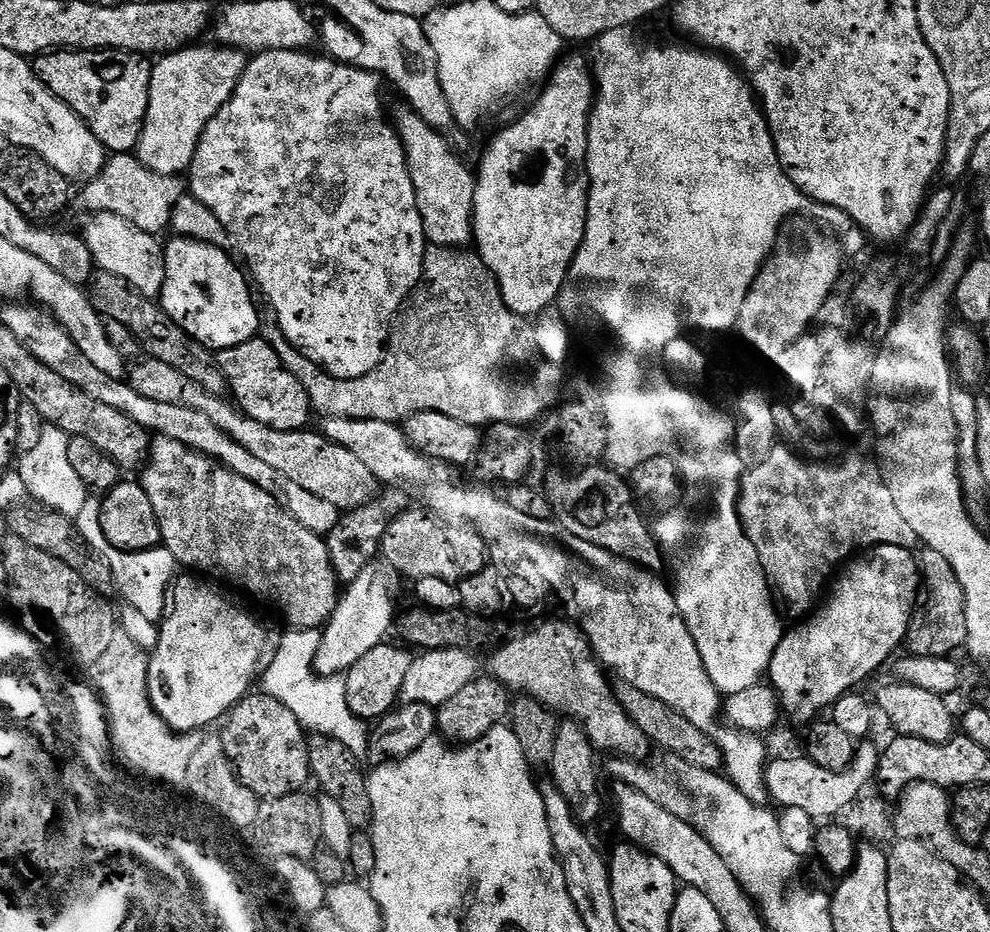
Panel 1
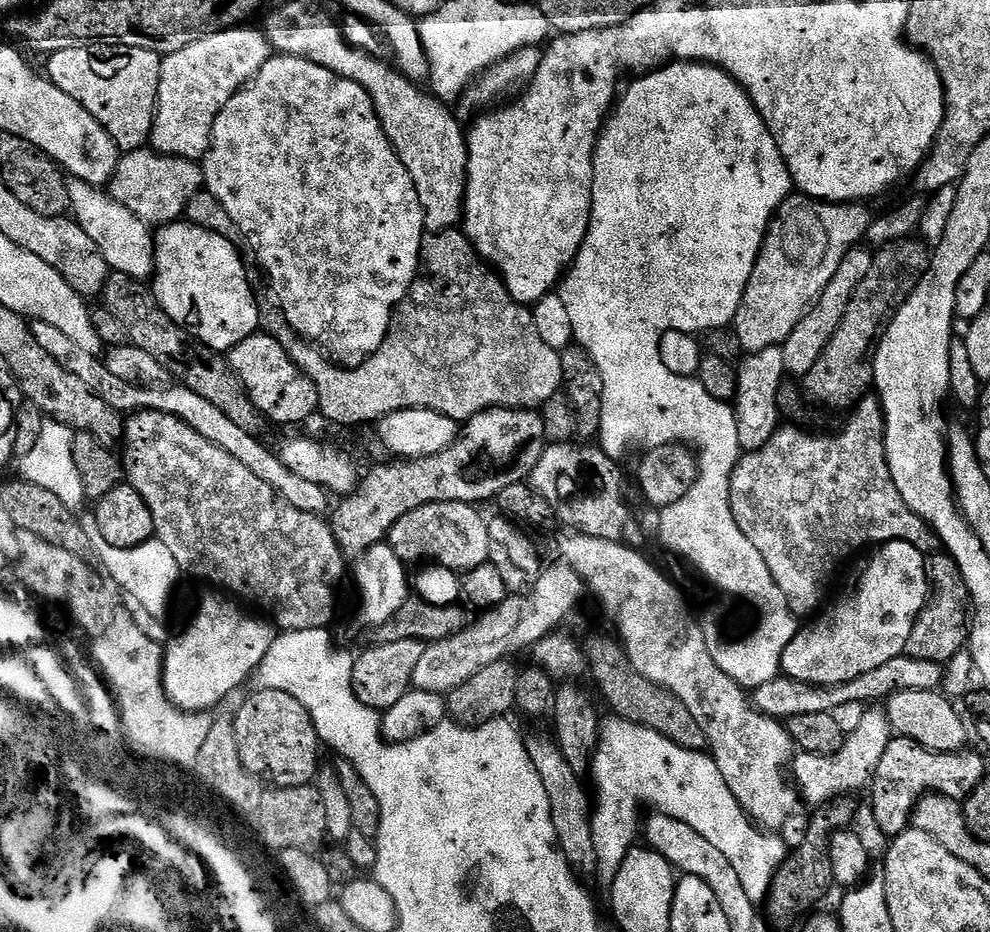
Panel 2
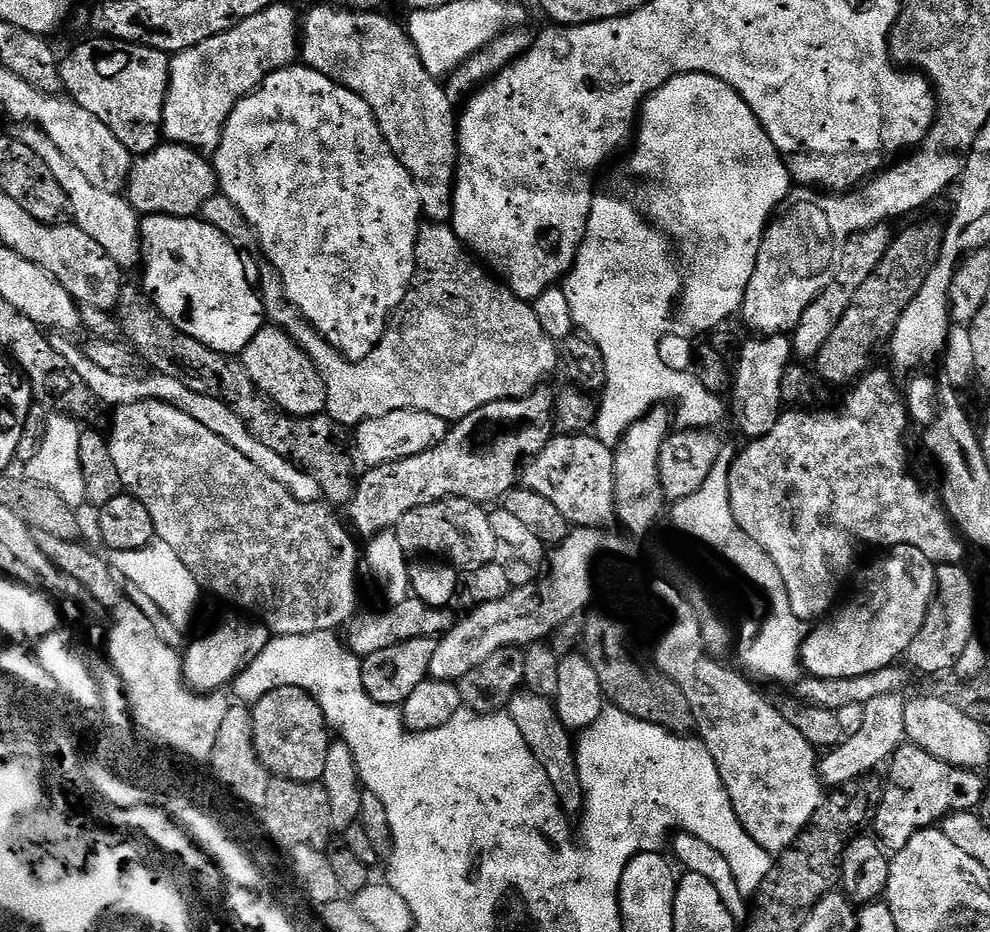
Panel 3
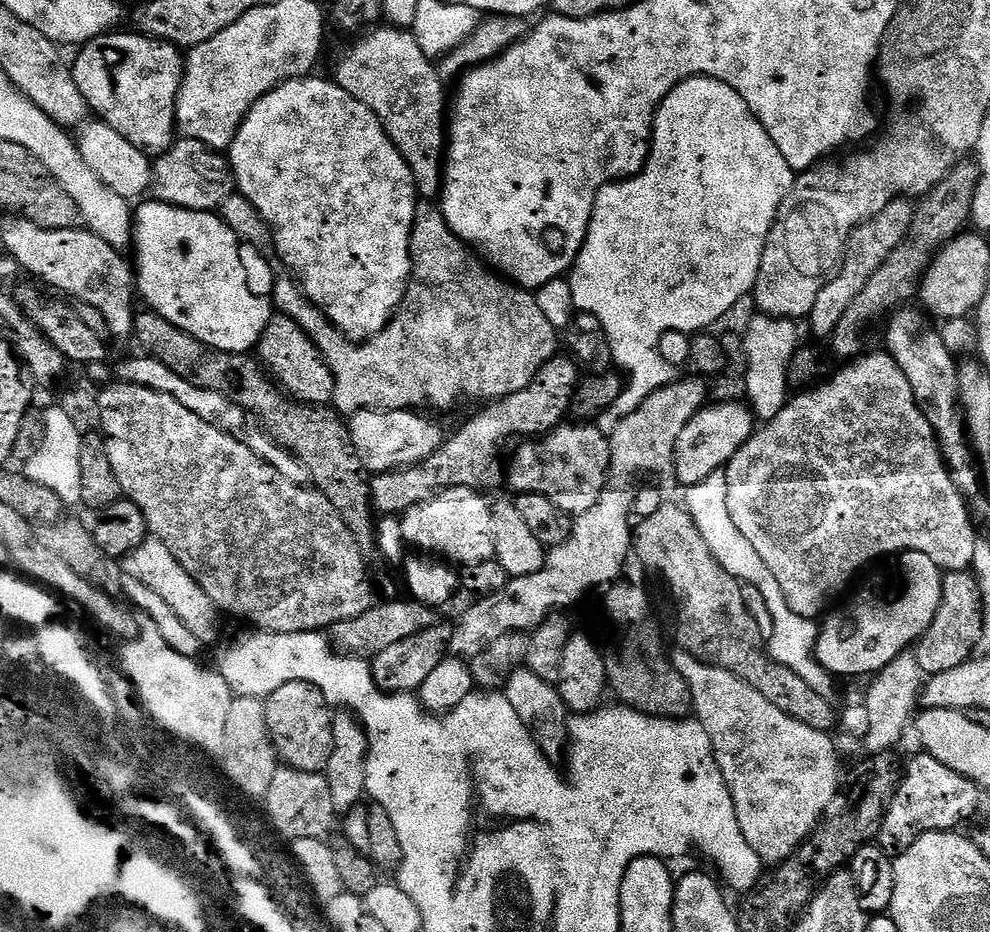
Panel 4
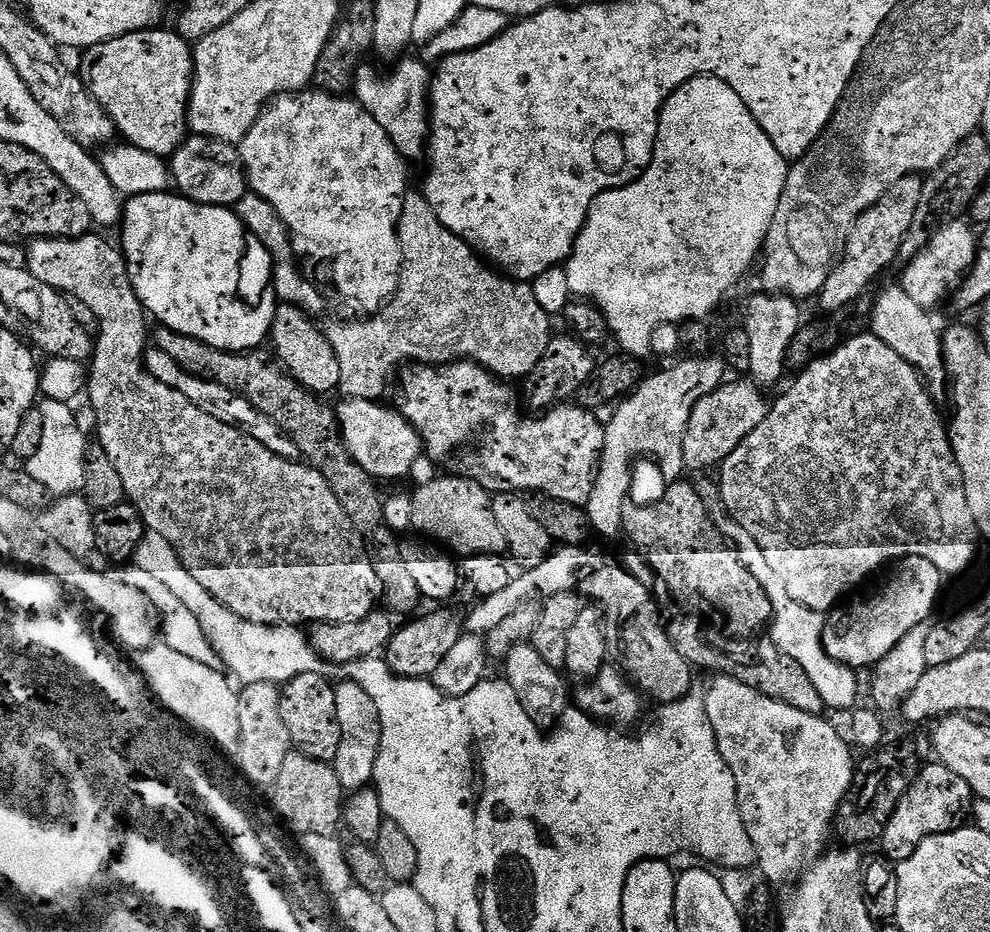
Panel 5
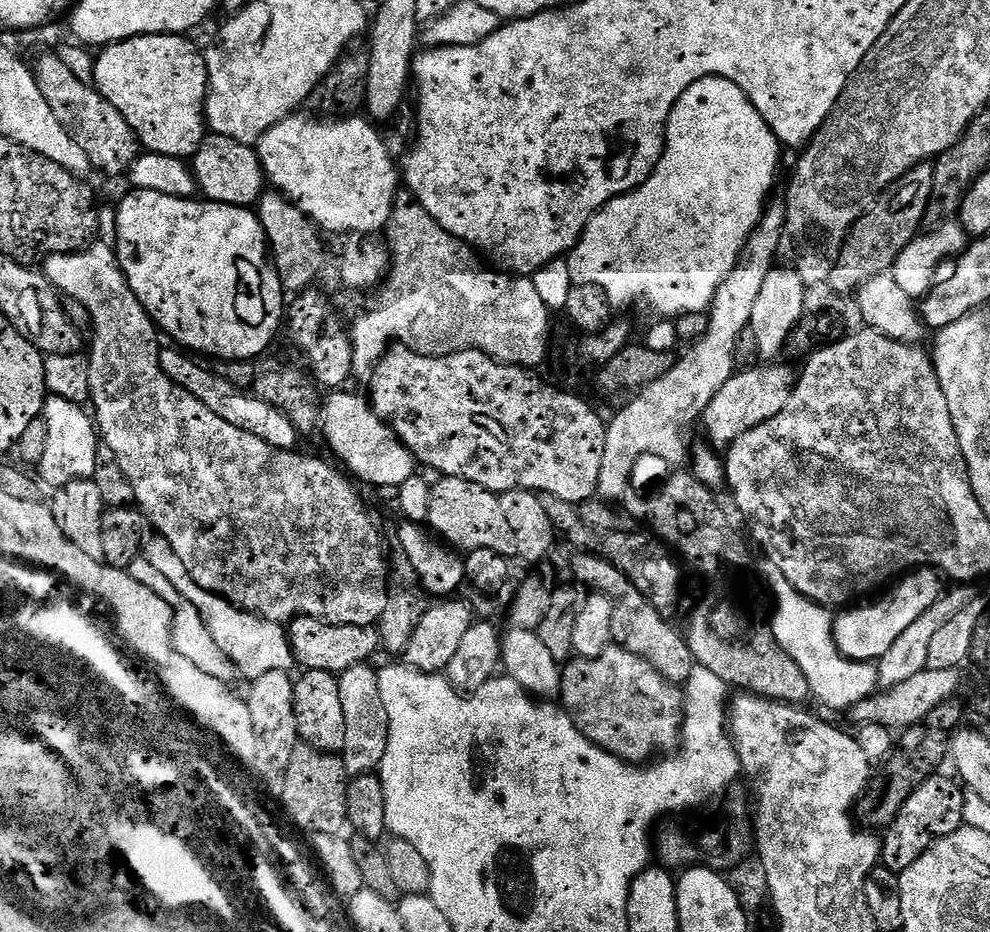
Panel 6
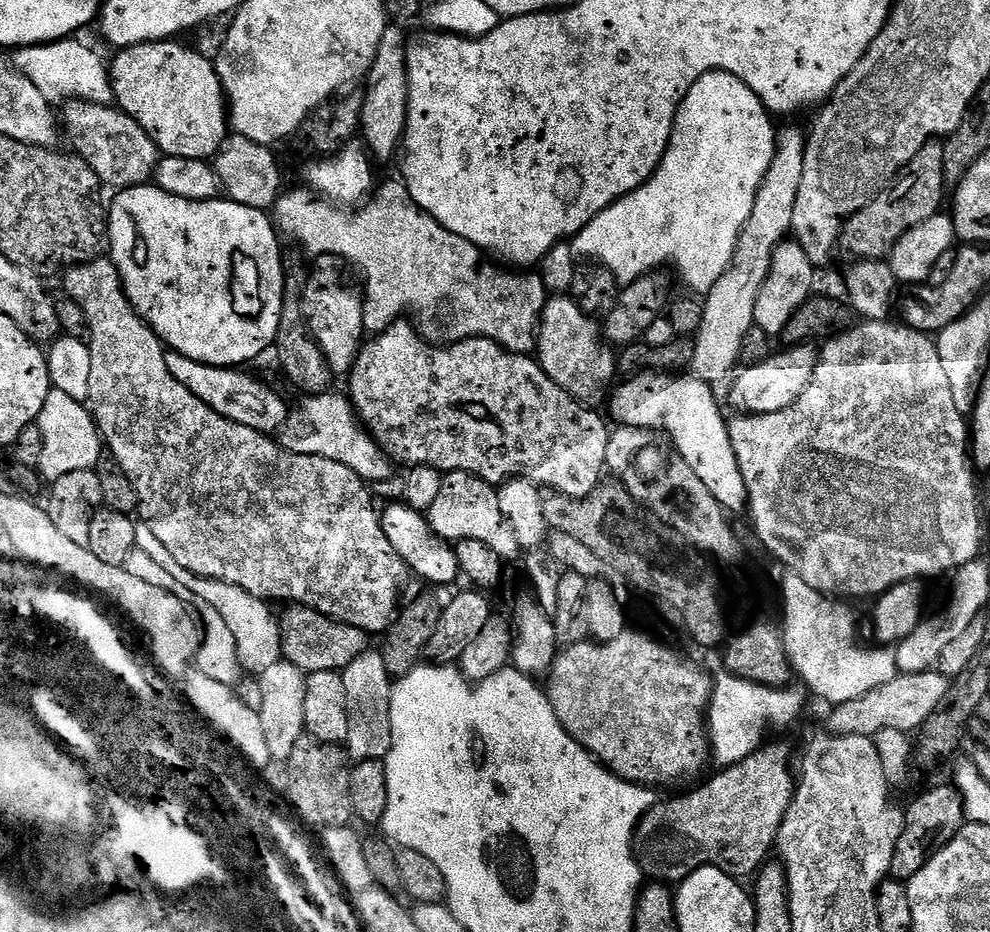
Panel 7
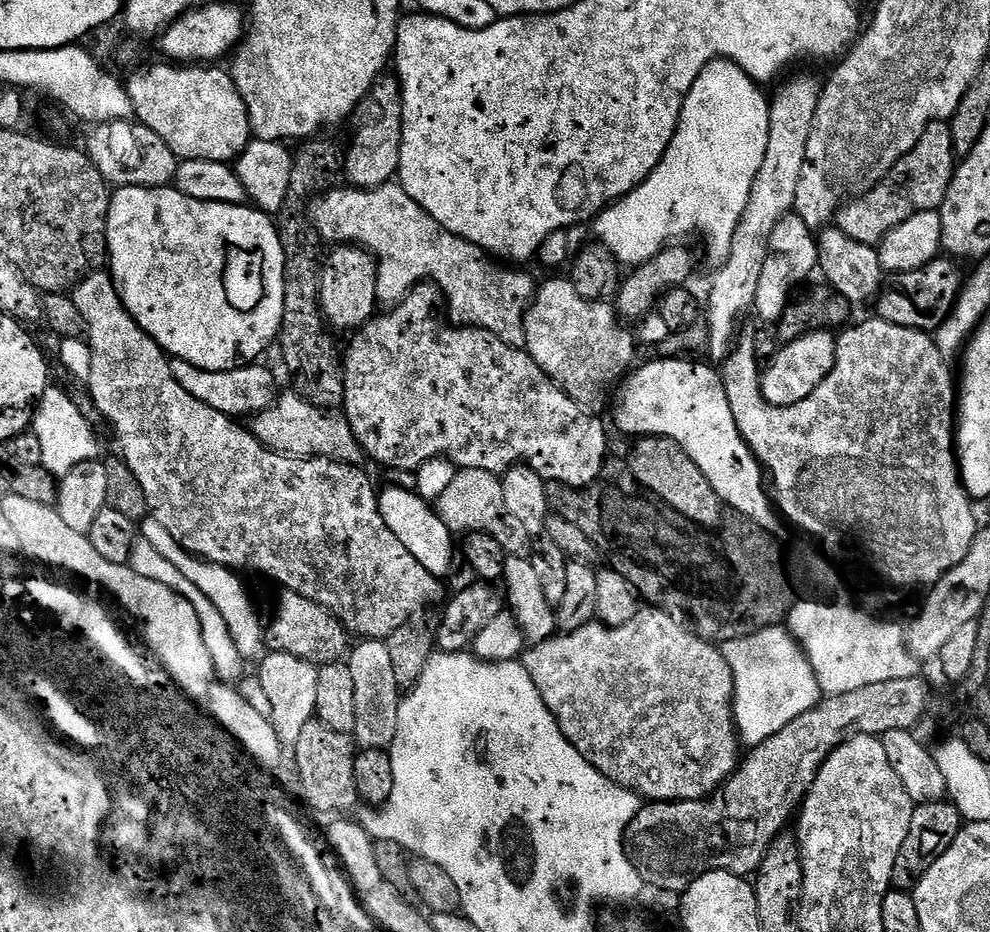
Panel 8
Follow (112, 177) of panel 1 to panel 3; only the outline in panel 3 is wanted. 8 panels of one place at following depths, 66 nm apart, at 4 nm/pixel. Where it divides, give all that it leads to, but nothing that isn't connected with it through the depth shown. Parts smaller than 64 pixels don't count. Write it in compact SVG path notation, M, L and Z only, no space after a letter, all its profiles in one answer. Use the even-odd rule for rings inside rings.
M171 142L161 143L153 152L139 157L128 175L126 199L144 216L196 216L206 198L217 195L216 170L195 148Z

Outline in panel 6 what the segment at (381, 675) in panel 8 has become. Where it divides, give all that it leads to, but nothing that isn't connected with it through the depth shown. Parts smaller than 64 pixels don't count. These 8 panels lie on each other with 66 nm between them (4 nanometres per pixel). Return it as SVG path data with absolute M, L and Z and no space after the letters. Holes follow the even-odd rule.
M371 663L350 666L350 670L339 673L340 693L342 694L342 711L346 717L346 746L342 753L344 769L349 777L366 776L375 773L386 754L388 741L388 715L386 706L382 706L382 694L378 690L378 672Z

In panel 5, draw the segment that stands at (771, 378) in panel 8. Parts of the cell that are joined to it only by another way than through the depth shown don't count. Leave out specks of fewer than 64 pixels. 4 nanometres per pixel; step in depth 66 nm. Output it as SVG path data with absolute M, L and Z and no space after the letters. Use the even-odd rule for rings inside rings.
M740 378L737 384L725 382L715 388L709 396L702 398L690 415L686 426L684 450L685 469L691 472L704 472L707 468L715 469L723 464L730 455L753 430L762 426L768 416L770 400L763 396L755 383Z

